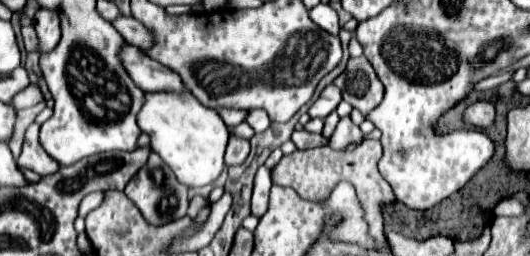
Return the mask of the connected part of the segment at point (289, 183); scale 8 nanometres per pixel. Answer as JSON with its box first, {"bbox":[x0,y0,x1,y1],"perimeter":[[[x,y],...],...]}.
{"bbox":[277,139,397,239],"perimeter":[[[365,139],[353,151],[333,151],[329,147],[315,147],[315,149],[295,151],[291,155],[285,155],[277,163],[277,177],[285,177],[285,187],[293,187],[301,197],[311,199],[311,201],[327,199],[335,183],[341,179],[353,183],[353,187],[357,189],[357,197],[365,207],[371,235],[373,239],[381,239],[383,235],[383,207],[381,205],[393,205],[397,199],[389,183],[377,171],[379,157],[381,157],[381,143],[373,139]]]}

